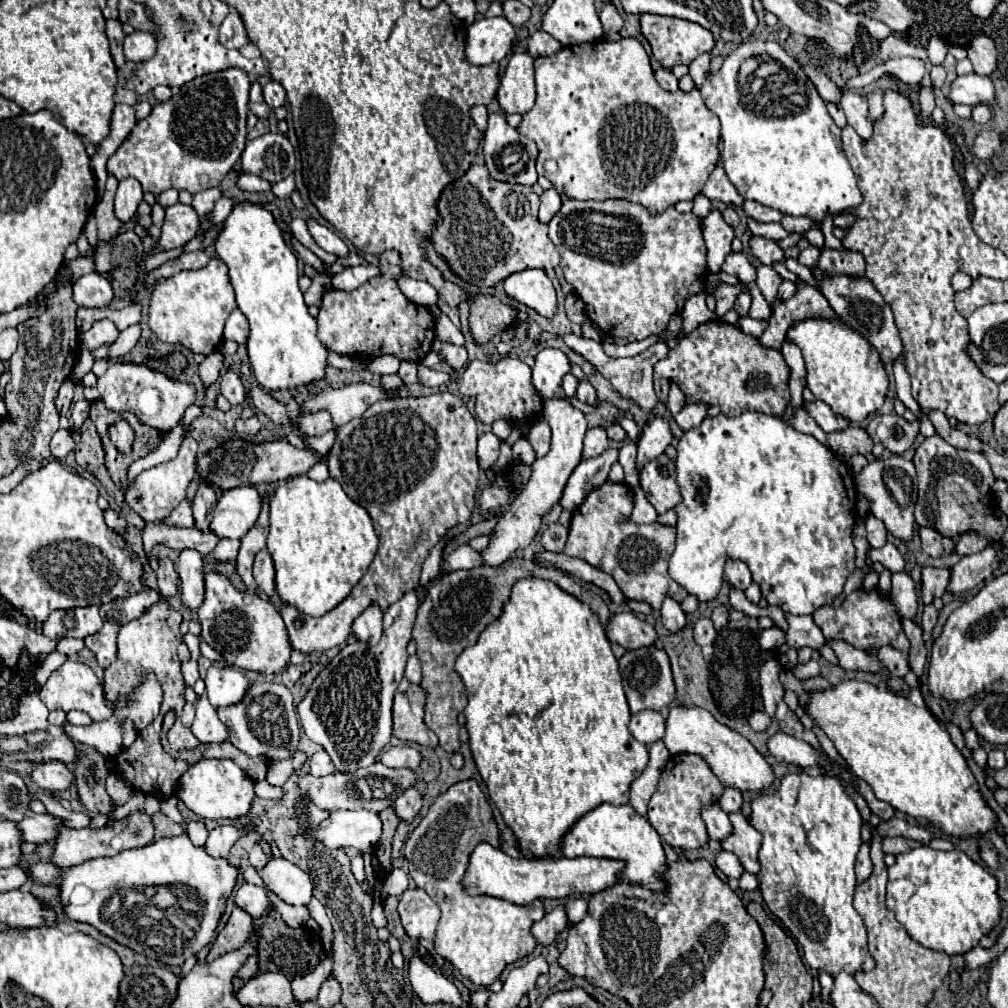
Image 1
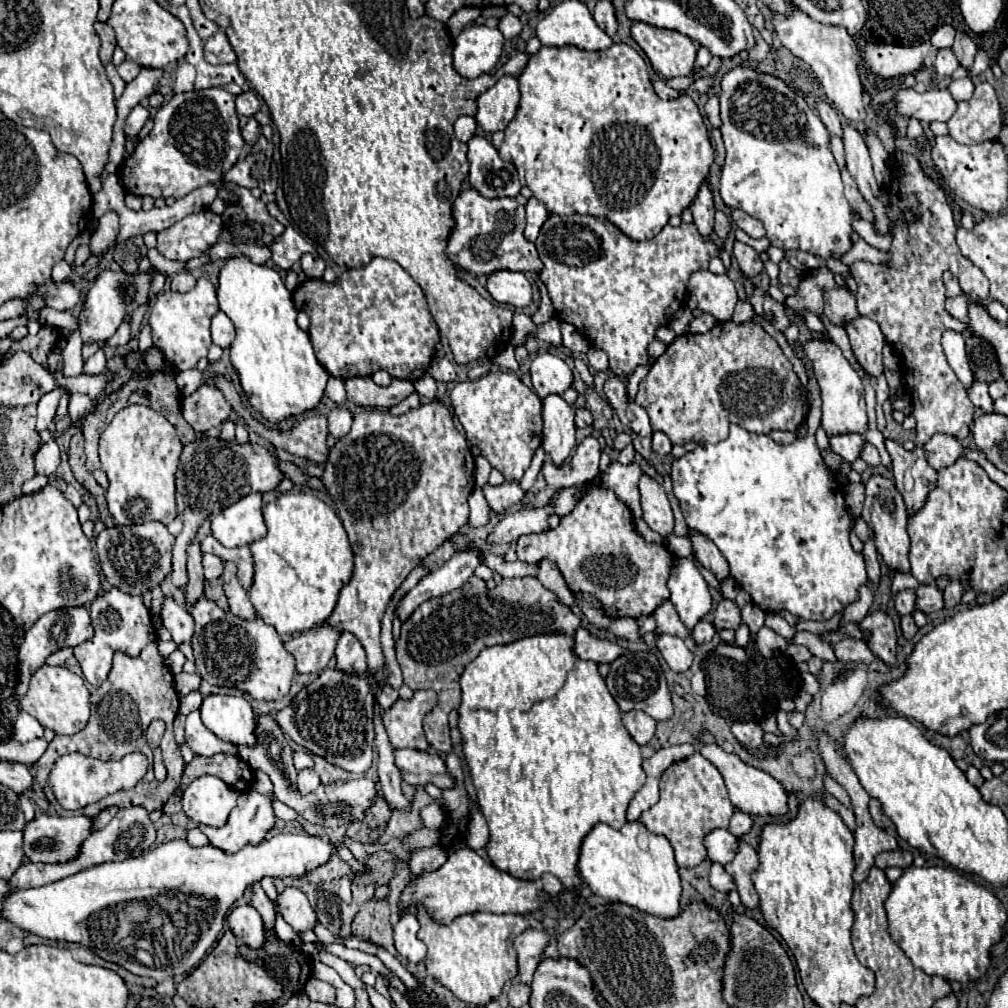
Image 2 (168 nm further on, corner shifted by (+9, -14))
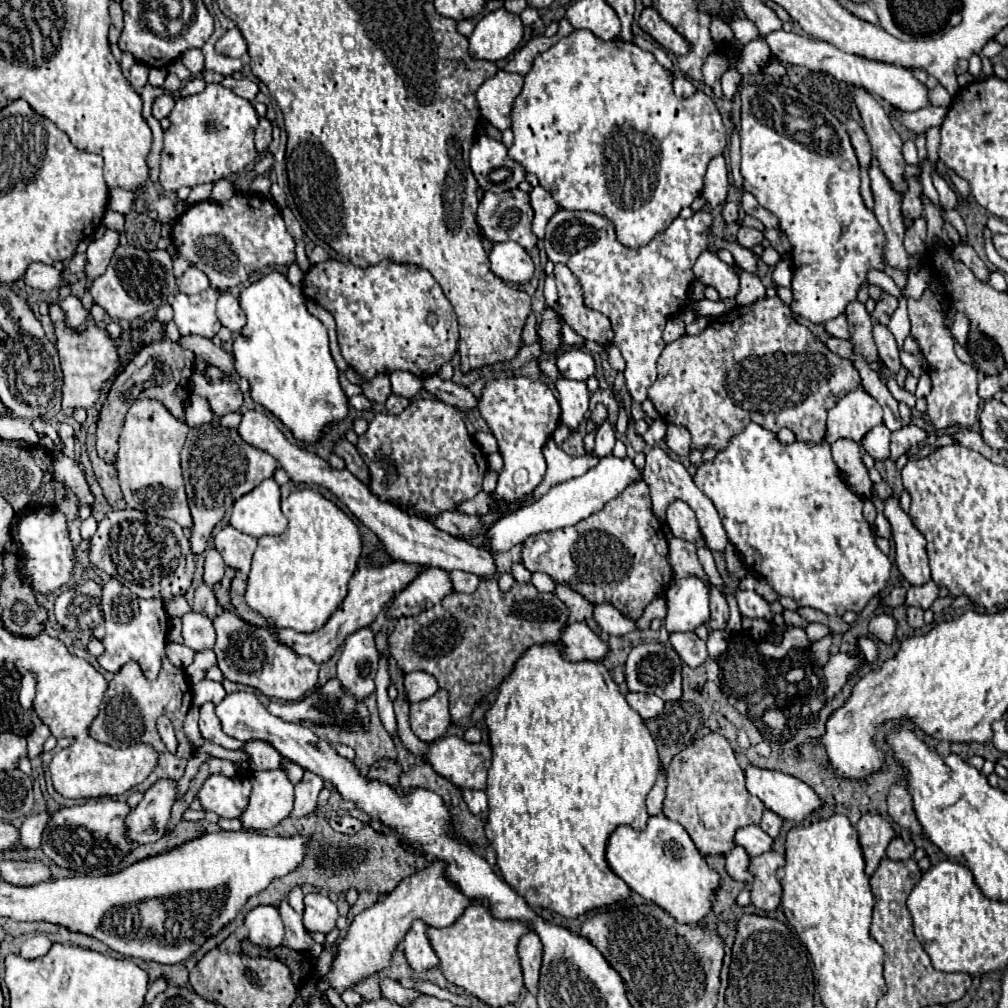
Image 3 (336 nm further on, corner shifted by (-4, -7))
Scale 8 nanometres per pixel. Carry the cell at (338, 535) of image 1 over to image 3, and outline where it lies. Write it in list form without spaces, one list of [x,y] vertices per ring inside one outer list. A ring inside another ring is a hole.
[[[312,488],[294,490],[282,500],[282,512],[288,518],[288,530],[258,540],[246,600],[252,610],[272,618],[278,628],[314,632],[326,624],[348,594],[346,586],[362,552],[360,532],[350,516]]]

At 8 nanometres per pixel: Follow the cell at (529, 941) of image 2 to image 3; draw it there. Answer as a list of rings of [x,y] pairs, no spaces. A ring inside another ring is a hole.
[[[534,930],[524,934],[518,944],[518,954],[522,960],[522,972],[524,972],[524,986],[528,992],[538,990],[538,976],[542,966],[542,942]]]

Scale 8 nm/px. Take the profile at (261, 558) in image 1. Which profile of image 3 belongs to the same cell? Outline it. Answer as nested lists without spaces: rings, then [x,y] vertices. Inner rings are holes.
[[[225,526],[214,536],[214,545],[230,568],[236,568],[242,574],[250,572],[252,556],[256,550],[256,538],[242,534],[232,526]]]

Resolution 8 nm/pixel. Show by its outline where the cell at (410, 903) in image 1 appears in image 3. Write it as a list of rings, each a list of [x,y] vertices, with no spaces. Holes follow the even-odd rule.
[[[416,920],[412,924],[408,934],[404,936],[402,948],[404,948],[404,954],[410,962],[410,966],[414,968],[414,972],[424,972],[428,968],[438,966],[438,956],[426,936],[426,922],[424,920]]]

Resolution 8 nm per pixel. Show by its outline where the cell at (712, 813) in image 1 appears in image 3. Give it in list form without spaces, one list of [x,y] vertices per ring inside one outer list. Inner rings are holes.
[[[744,826],[734,834],[736,846],[742,846],[750,856],[758,856],[772,846],[772,838],[760,830],[760,826]]]

